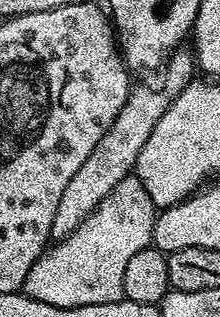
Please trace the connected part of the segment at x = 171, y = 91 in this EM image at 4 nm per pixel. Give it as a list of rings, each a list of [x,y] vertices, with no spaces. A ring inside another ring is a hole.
[[[177,50],[172,53],[166,64],[168,73],[165,74],[160,88],[151,88],[150,85],[144,84],[141,88],[133,87],[129,91],[118,118],[114,118],[110,130],[106,130],[106,134],[102,136],[102,142],[94,146],[94,154],[90,154],[90,158],[82,162],[78,174],[74,174],[74,178],[70,178],[70,183],[66,185],[66,190],[62,190],[58,210],[54,210],[51,234],[53,241],[59,242],[77,232],[81,222],[87,219],[99,203],[135,169],[136,159],[142,153],[142,148],[146,145],[146,140],[150,138],[151,131],[158,125],[159,119],[166,114],[167,108],[172,104],[172,99],[194,79],[198,65],[193,53],[184,51]]]

